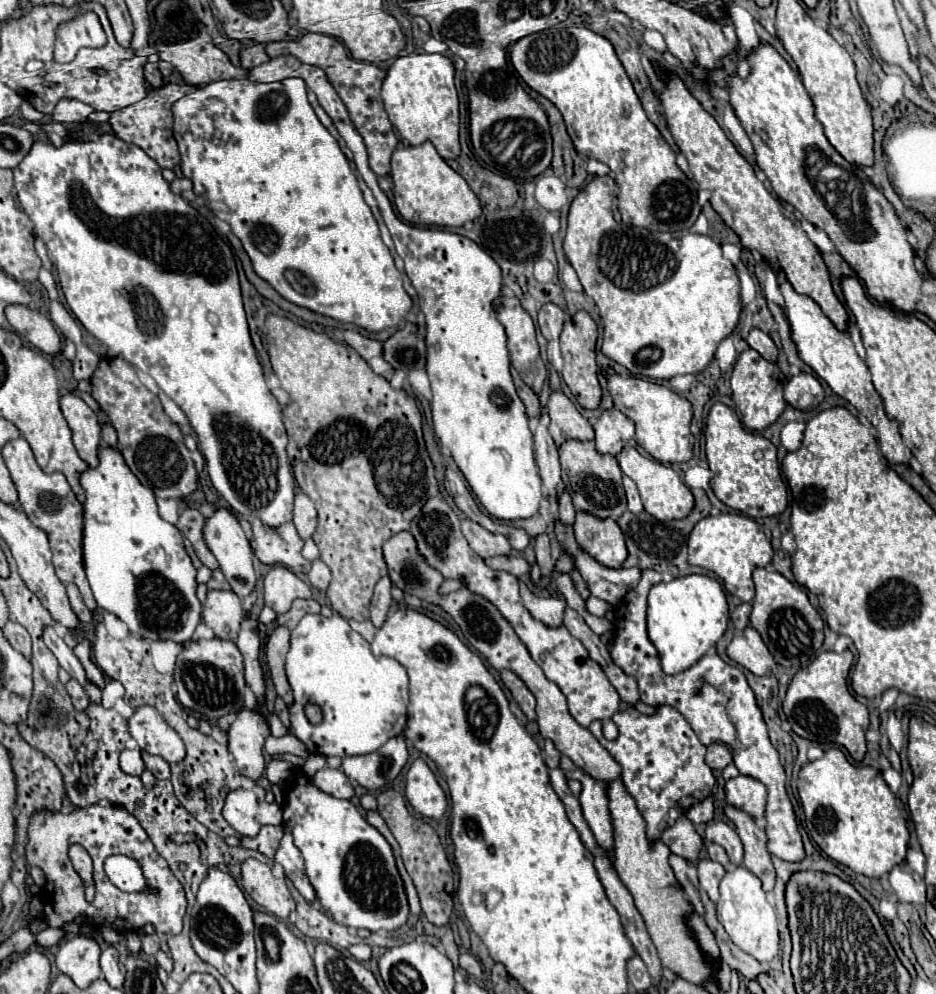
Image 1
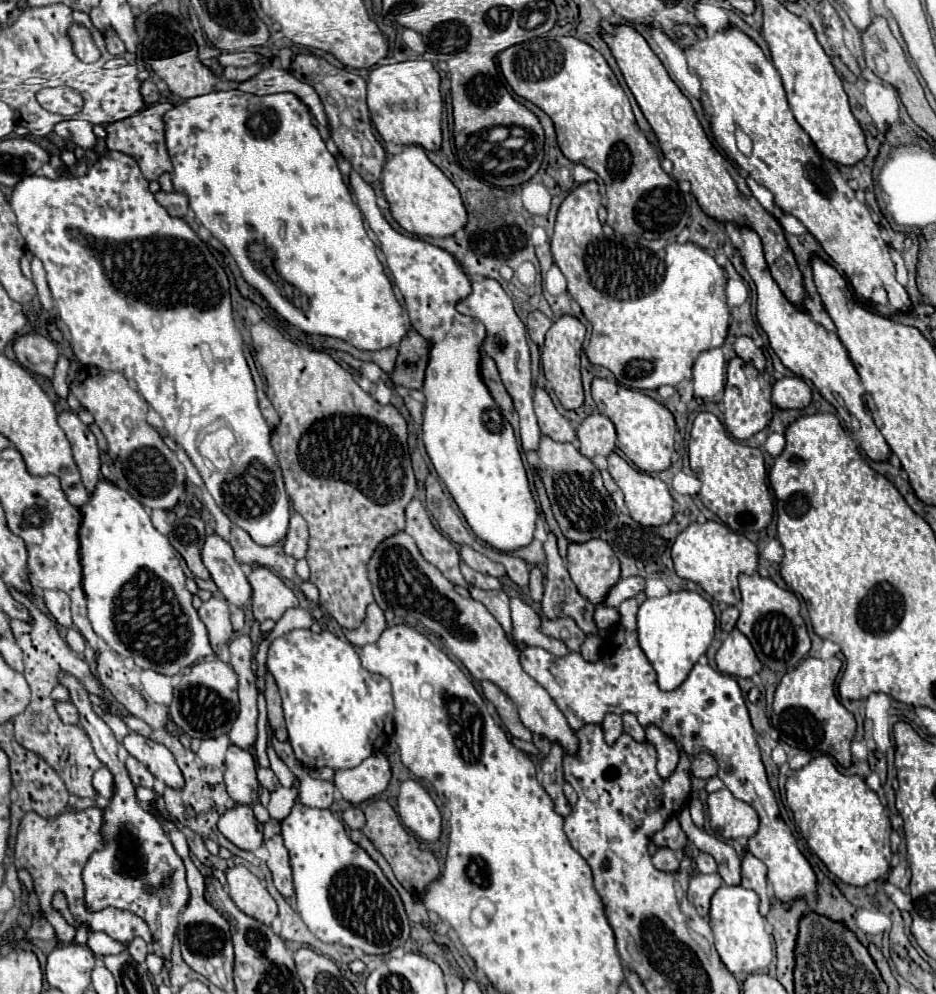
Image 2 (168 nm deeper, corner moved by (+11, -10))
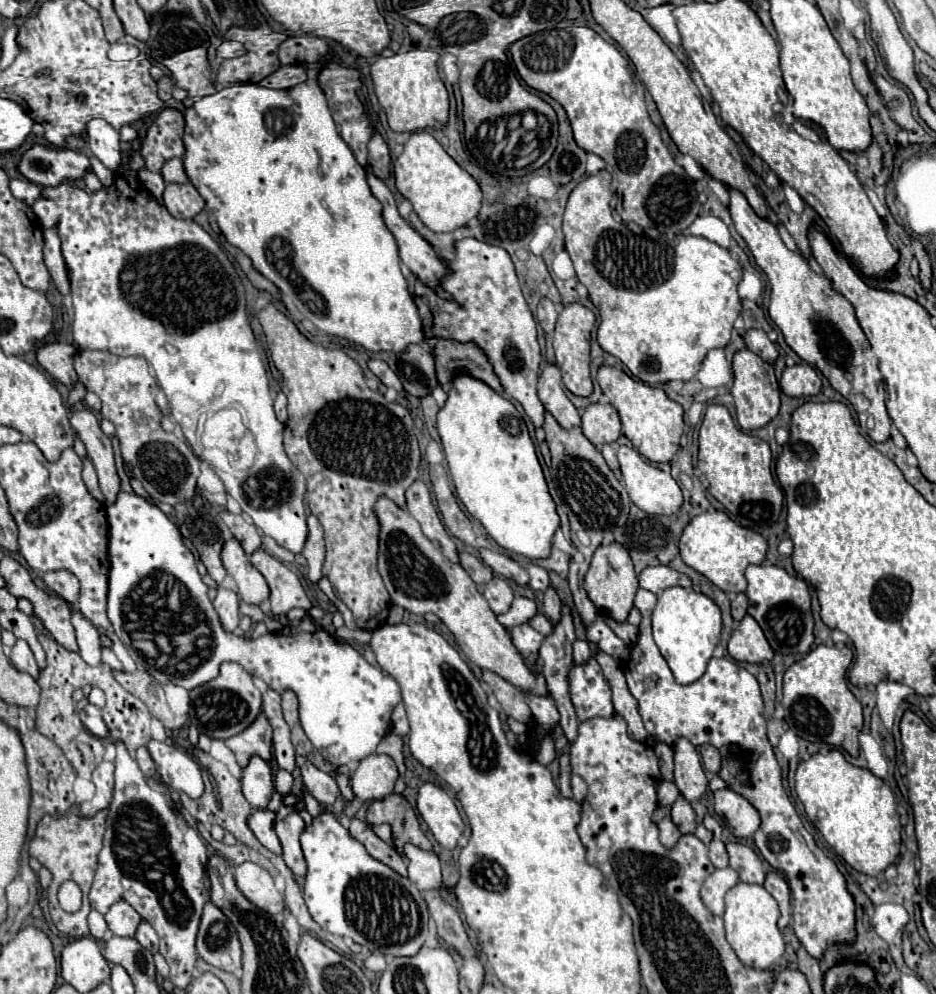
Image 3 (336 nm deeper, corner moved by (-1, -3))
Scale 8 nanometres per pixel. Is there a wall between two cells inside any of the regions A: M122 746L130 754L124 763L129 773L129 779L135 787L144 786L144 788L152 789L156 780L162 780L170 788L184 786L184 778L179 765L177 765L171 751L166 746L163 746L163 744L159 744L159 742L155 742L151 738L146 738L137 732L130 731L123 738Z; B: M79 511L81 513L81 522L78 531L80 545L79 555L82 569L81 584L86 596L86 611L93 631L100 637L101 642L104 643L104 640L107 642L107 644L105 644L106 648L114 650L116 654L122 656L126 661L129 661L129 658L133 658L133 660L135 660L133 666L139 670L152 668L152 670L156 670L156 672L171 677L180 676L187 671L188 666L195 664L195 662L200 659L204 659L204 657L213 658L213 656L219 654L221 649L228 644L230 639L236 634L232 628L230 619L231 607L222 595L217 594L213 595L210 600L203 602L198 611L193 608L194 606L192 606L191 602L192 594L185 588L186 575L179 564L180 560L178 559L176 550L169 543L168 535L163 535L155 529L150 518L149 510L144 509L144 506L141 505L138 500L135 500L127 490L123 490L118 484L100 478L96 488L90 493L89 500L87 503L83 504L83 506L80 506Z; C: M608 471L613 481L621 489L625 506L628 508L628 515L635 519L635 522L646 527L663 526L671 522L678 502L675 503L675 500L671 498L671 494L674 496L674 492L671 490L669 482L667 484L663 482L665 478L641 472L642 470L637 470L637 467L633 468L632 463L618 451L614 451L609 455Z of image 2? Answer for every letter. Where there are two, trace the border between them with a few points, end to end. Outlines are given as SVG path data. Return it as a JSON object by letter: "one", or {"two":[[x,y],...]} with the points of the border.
{"A":{"two":[[130,756],[135,757],[157,779]]},"B":{"two":[[198,611],[198,618],[205,626],[208,642],[214,655]]},"C":"one"}

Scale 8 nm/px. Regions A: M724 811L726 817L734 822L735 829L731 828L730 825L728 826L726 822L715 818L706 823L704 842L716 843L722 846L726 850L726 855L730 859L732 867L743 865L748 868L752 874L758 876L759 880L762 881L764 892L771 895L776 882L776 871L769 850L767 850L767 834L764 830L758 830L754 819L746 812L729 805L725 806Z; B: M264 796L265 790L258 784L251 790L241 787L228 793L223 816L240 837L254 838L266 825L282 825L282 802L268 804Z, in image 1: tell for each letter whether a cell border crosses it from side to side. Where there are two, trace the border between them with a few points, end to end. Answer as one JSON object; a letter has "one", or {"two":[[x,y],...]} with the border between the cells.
{"A":{"two":[[735,829],[742,845],[743,864]]},"B":"one"}

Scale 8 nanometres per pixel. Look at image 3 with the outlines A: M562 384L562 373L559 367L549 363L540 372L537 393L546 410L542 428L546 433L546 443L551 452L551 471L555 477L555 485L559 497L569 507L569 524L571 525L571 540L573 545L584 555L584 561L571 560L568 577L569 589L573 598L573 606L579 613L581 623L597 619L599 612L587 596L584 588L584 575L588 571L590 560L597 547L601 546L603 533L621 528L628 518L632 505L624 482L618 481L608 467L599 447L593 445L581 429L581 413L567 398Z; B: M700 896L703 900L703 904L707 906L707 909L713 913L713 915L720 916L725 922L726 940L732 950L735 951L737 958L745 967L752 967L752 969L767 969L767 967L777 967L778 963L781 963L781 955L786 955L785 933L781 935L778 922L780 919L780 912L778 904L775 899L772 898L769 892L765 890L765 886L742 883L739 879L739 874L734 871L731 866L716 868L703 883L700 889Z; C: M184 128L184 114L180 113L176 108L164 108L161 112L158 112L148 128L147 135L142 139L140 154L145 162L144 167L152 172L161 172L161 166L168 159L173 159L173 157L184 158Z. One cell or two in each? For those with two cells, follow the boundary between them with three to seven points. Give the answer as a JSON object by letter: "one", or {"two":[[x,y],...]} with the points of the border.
{"A":{"two":[[546,412],[563,427],[579,426]]},"B":{"two":[[739,882],[724,895],[723,902],[725,908],[722,916]]},"C":"one"}

